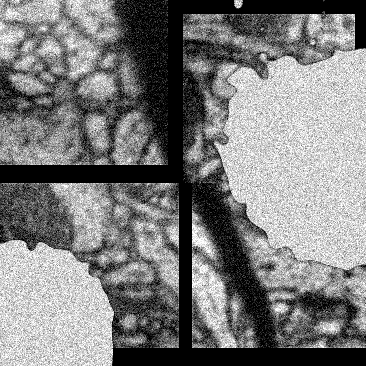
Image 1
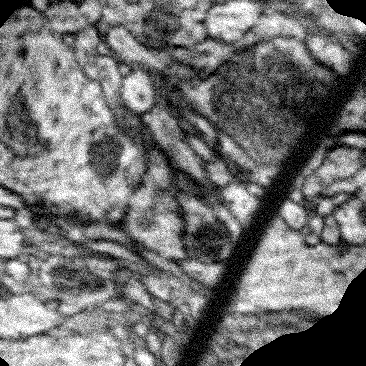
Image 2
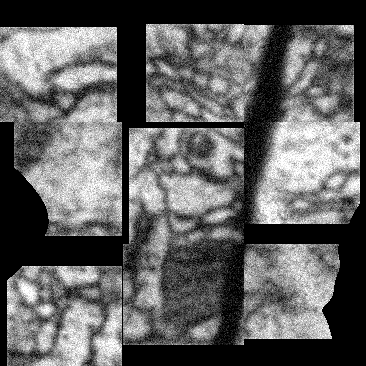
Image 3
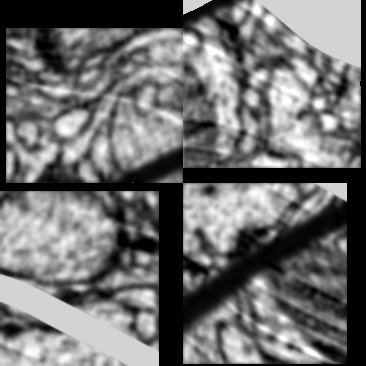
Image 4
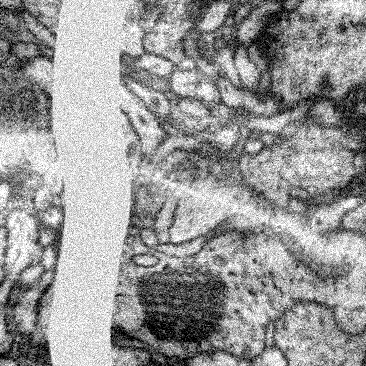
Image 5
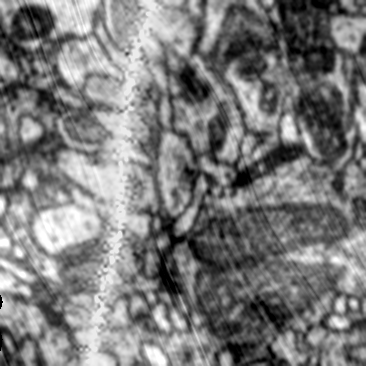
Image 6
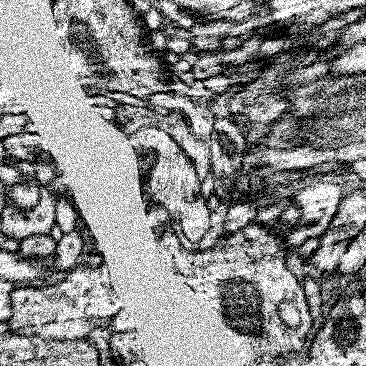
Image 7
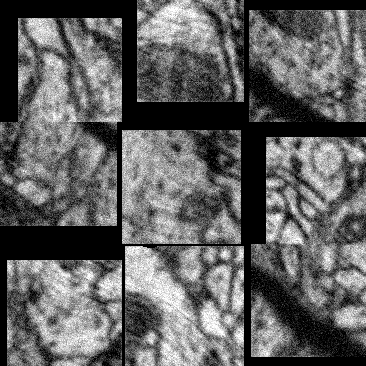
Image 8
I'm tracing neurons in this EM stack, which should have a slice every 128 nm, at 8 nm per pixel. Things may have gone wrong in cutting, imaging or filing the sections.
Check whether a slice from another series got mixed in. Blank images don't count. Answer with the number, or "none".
6

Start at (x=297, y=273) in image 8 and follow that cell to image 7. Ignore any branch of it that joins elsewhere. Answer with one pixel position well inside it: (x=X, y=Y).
(x=225, y=144)

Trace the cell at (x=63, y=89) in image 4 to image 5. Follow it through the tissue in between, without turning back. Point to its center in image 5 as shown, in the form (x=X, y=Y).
(x=154, y=64)

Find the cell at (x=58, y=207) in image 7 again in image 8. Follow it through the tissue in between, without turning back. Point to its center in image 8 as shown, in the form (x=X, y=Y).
(x=211, y=322)

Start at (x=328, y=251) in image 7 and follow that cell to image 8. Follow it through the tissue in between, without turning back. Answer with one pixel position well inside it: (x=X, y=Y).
(x=284, y=338)

